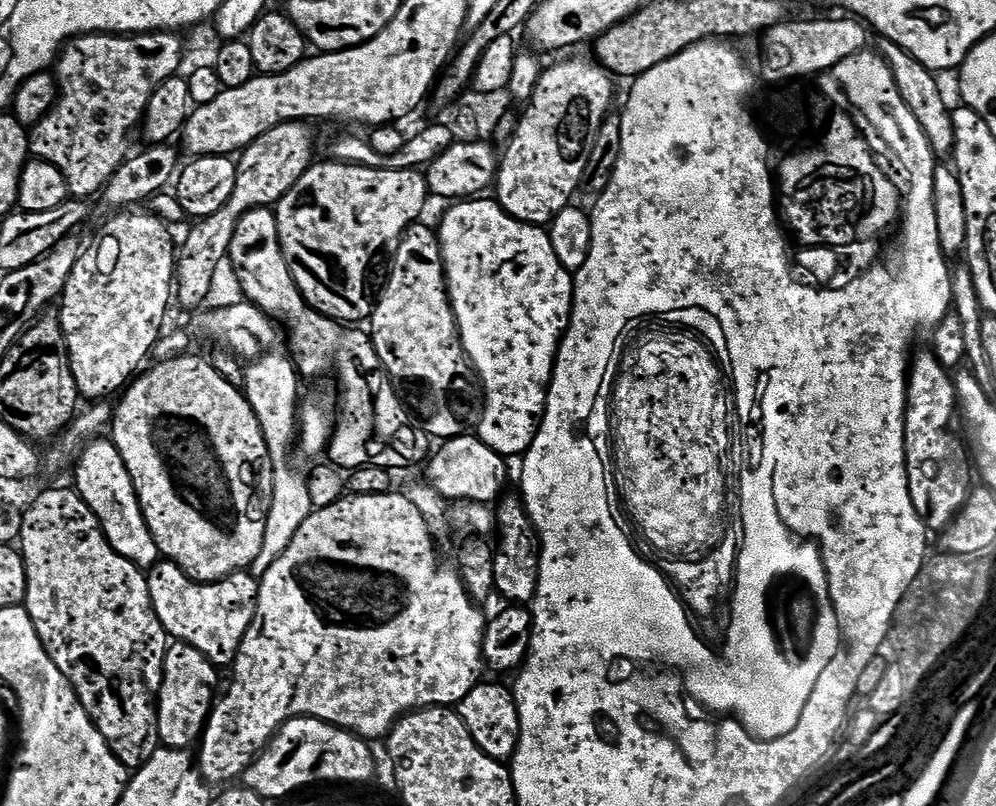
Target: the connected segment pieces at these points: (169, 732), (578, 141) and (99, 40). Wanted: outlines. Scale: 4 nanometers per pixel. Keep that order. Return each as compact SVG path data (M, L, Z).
M179 642L169 643L164 659L164 677L156 702L159 743L163 747L191 749L203 737L204 725L208 722L213 703L218 696L216 672L217 665L207 660L194 646Z
M568 60L565 64L545 67L528 108L519 117L515 135L507 141L505 152L500 156L500 171L496 174L494 196L501 208L523 224L551 225L559 212L573 203L572 195L584 180L588 159L596 148L600 127L612 108L613 73L603 64L587 64L584 60Z
M174 32L89 34L68 41L54 65L58 81L56 105L30 128L31 155L58 166L68 180L68 190L73 197L92 198L95 192L97 195L129 155L128 135L135 128L137 131L143 121L154 90L177 75L184 45L185 41Z

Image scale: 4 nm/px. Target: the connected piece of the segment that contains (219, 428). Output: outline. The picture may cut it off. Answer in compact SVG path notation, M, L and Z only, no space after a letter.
M177 354L157 359L153 368L145 367L123 389L119 397L121 400L115 401L114 404L110 439L118 454L122 454L122 462L126 462L126 470L134 482L134 490L142 514L146 518L146 526L158 546L161 557L177 564L191 580L198 580L201 584L212 584L215 580L222 580L235 572L251 569L254 558L258 556L258 550L262 548L262 537L266 534L266 518L272 497L272 463L266 450L266 438L262 438L262 426L258 426L258 418L250 402L244 397L243 391L230 386L230 382L226 382L226 378L218 374L215 363L208 361L207 364L202 357L192 355Z

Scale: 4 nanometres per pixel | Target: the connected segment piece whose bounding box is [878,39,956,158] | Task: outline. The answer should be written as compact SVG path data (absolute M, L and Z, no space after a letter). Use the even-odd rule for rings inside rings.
M886 39L879 41L879 55L883 56L888 63L888 69L894 74L894 82L898 86L898 94L902 94L907 115L912 115L915 127L924 131L924 136L928 140L928 145L932 148L932 155L937 158L943 156L951 157L956 150L956 139L954 138L954 122L952 121L952 112L948 104L944 101L944 92L940 89L937 73L932 72L918 58L914 58L902 46Z

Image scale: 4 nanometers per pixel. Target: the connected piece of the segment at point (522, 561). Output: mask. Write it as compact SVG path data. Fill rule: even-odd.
M505 495L494 508L494 536L500 541L494 544L494 586L499 595L504 595L509 605L531 605L536 598L539 578L540 562L540 538L536 534L536 528L528 517L528 509L524 507L524 501L519 495Z

